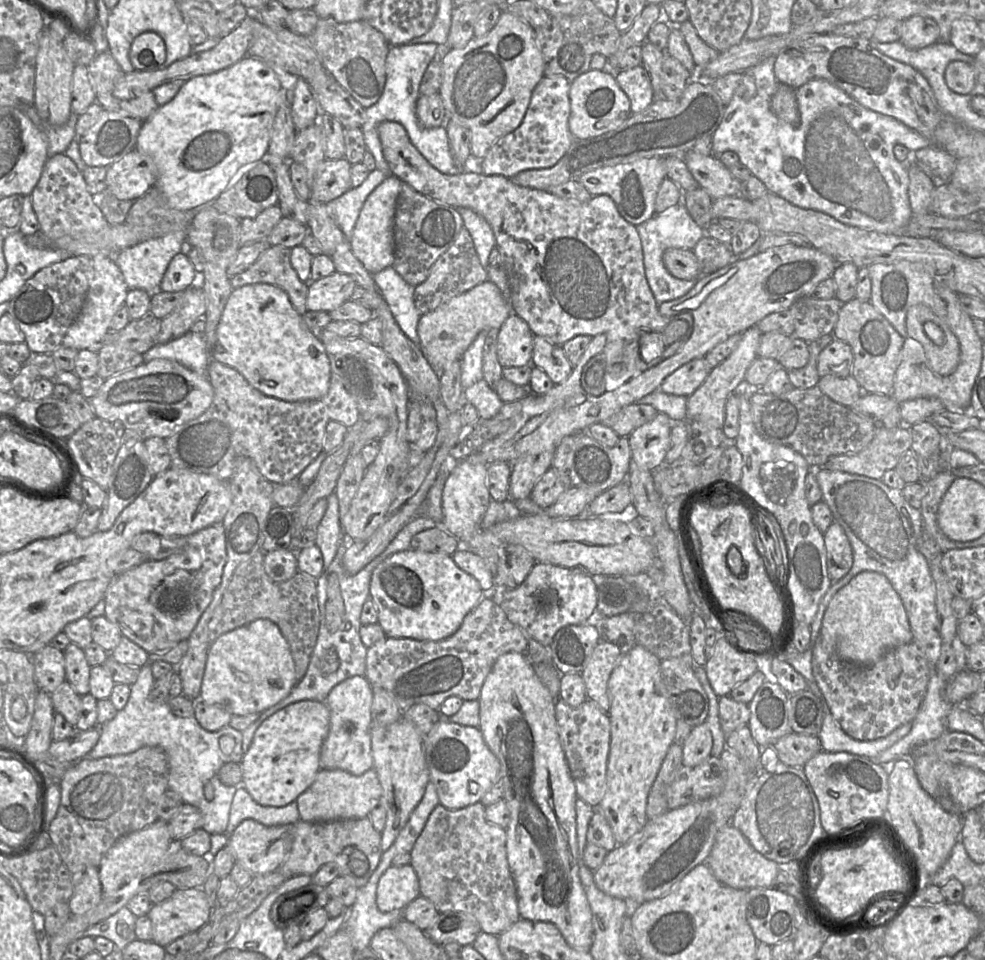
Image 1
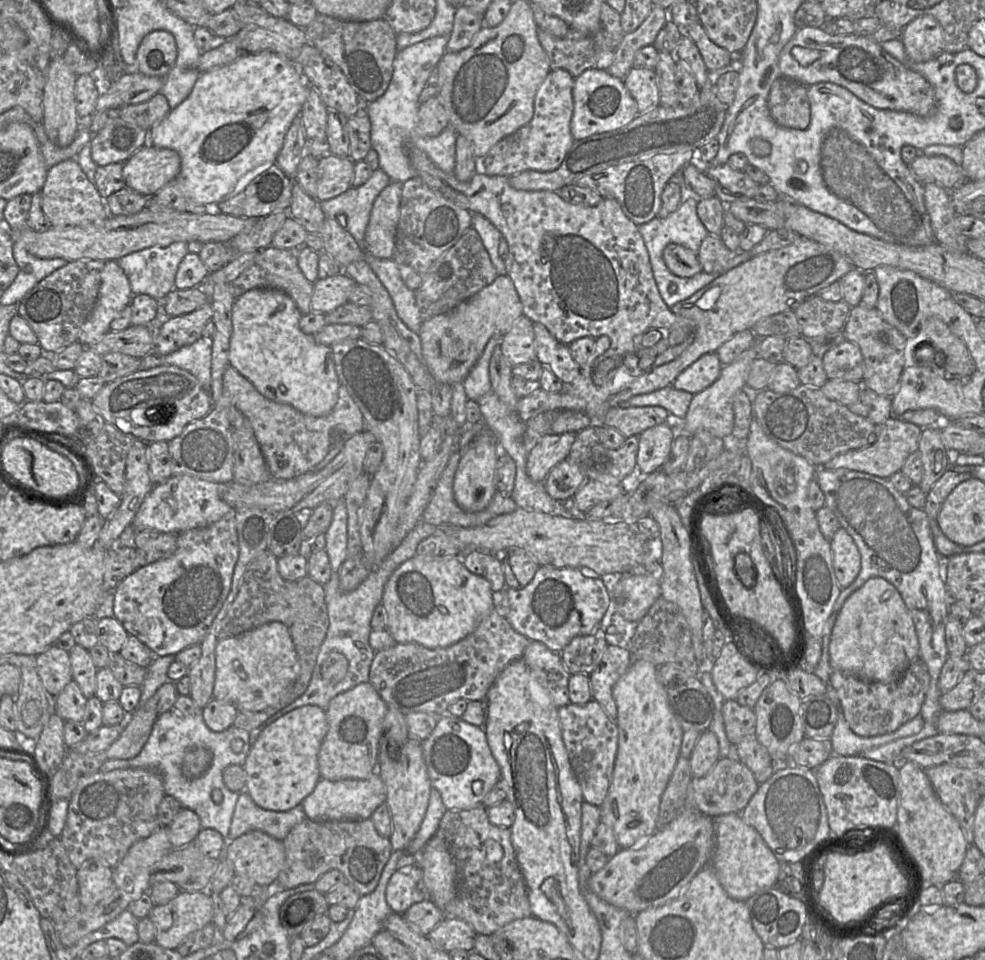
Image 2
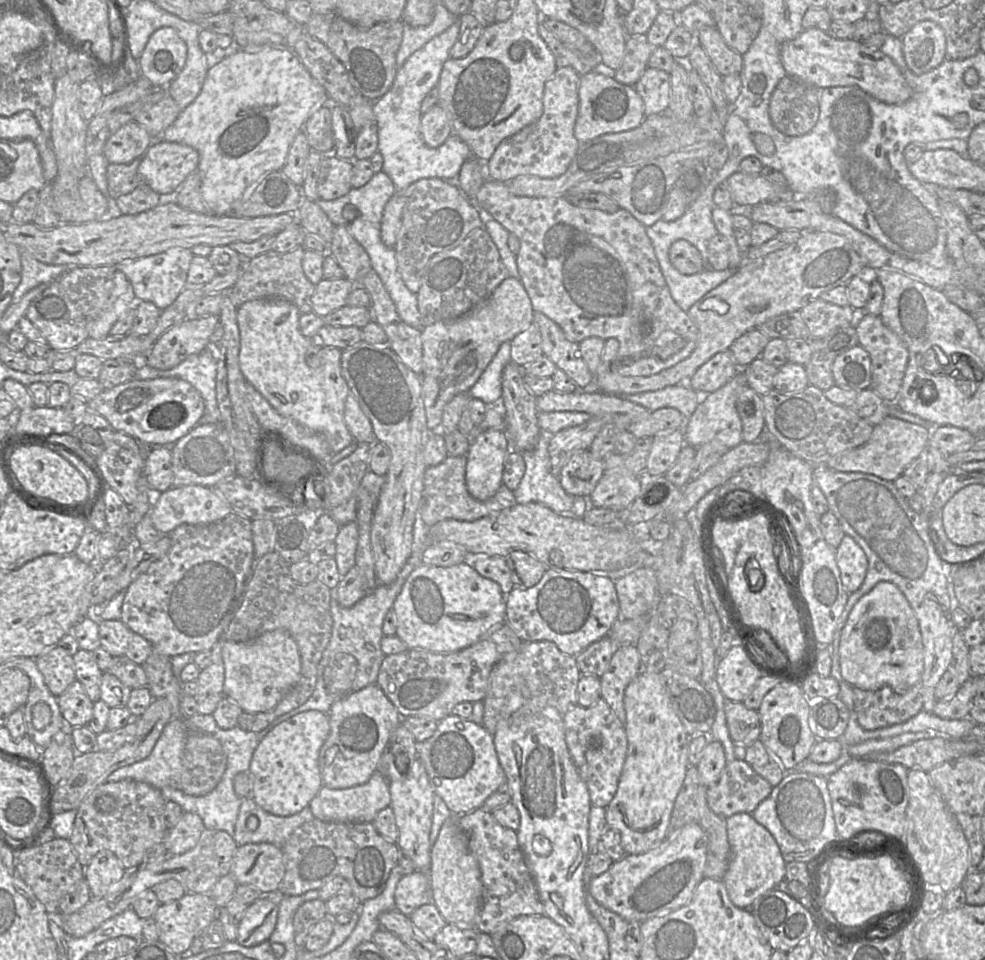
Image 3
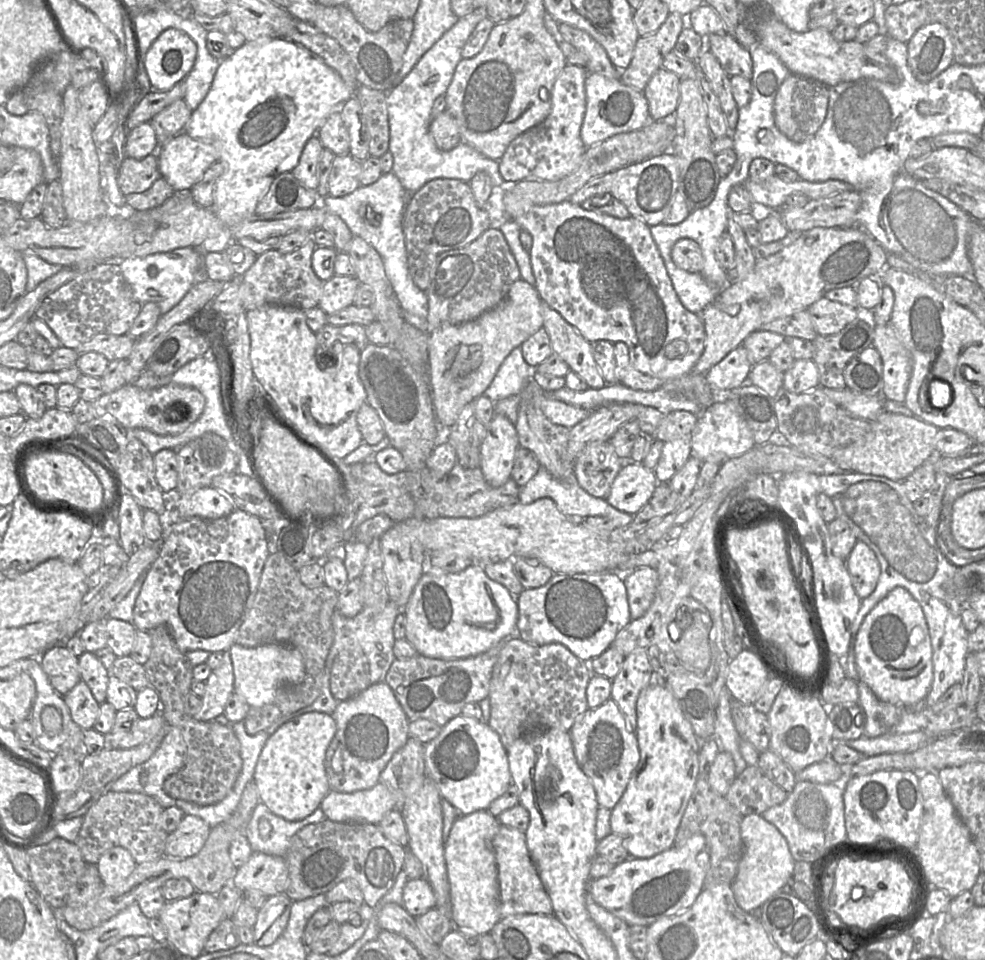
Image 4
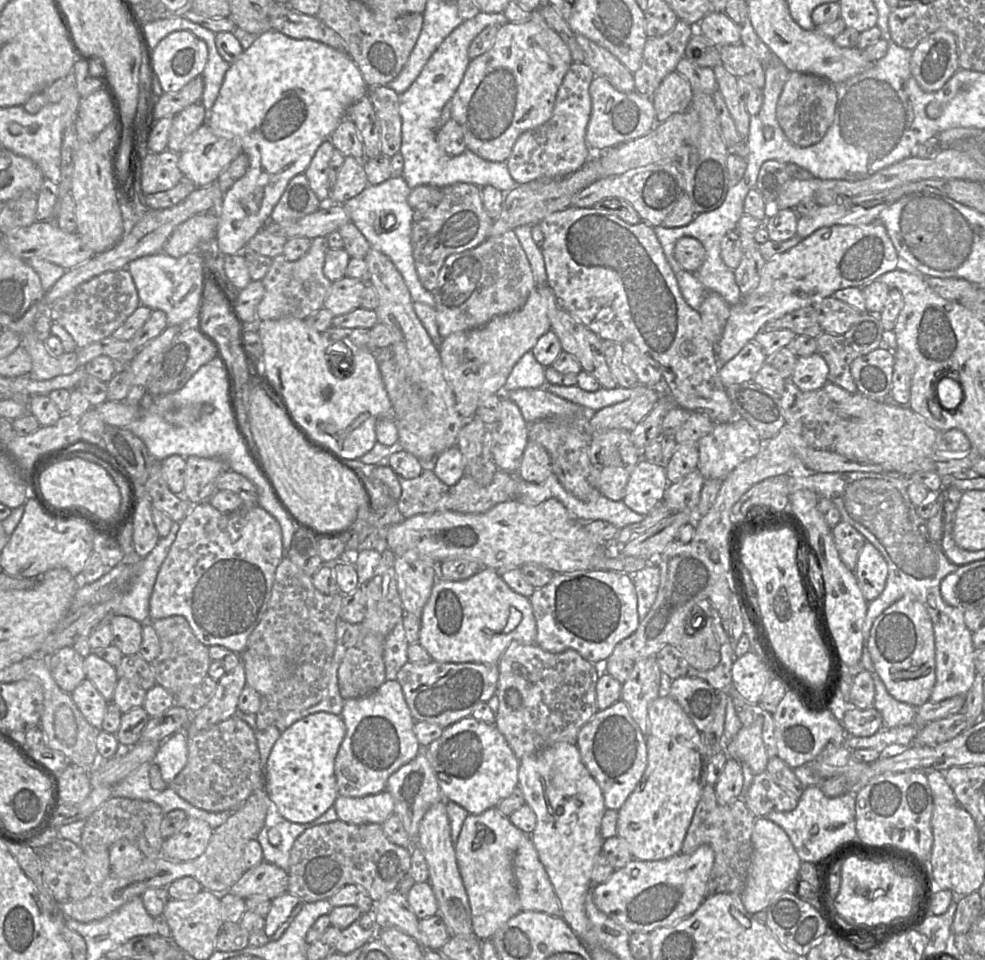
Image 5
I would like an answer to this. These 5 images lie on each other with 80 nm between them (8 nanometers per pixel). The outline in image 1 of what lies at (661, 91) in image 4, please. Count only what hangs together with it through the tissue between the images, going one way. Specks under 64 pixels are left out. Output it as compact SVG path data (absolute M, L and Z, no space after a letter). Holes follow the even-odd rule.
M642 65L616 71L614 76L629 98L632 113L645 110L655 100L651 77Z

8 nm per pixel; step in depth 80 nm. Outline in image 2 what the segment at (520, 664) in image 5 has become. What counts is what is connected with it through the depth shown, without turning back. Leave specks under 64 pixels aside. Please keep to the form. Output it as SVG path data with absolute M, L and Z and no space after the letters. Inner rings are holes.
M532 640L525 648L521 659L532 676L549 692L557 707L570 703L568 683L571 674L565 668L558 652Z

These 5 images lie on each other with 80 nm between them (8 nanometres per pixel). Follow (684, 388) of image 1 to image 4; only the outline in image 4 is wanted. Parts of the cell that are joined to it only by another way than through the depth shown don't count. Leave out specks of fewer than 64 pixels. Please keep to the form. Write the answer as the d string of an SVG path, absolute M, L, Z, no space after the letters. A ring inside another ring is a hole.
M739 346L712 366L705 376L715 391L729 392L748 382L752 367L753 364L748 359L747 350Z

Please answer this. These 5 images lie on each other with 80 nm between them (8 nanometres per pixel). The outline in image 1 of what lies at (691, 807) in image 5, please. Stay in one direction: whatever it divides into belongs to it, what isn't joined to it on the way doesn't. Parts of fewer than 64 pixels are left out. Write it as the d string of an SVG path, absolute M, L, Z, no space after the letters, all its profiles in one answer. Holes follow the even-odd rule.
M640 645L624 649L608 681L610 708L607 712L611 724L610 751L607 763L606 790L597 807L605 816L618 844L628 842L648 821L646 807L648 795L665 759L674 743L677 719L660 672L660 659Z

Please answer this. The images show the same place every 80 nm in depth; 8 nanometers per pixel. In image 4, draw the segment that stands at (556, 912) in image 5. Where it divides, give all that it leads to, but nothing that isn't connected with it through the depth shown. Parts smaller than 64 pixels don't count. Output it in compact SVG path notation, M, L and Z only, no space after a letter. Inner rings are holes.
M500 825L492 840L492 848L497 864L501 919L517 914L552 915L552 903L531 859L525 833Z

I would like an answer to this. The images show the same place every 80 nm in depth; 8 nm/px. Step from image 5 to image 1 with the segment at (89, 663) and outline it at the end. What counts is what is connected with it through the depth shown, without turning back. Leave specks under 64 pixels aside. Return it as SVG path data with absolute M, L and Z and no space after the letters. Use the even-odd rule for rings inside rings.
M70 643L63 651L65 659L66 682L80 696L90 694L90 670L84 650L76 644Z

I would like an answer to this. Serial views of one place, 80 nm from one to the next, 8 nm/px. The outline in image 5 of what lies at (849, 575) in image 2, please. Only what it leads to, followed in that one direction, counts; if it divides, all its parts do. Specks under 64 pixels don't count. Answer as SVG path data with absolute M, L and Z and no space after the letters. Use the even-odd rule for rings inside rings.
M866 542L863 546L854 574L868 602L876 599L883 592L888 576L888 566L879 550L870 542Z

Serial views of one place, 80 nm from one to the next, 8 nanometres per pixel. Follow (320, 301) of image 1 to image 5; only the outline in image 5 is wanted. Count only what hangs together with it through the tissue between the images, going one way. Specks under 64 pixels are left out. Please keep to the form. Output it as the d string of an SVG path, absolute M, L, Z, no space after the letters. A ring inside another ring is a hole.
M347 276L332 282L323 307L334 316L343 315L361 307L362 292L366 284L360 279Z

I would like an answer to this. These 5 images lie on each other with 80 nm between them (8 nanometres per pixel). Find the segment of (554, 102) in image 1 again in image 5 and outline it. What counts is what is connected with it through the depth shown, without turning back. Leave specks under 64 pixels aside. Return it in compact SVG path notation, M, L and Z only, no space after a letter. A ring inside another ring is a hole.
M573 62L557 91L550 119L526 131L516 140L506 164L511 177L518 185L570 175L595 153L586 141L586 128L591 114L589 86L595 77L593 70L585 62Z

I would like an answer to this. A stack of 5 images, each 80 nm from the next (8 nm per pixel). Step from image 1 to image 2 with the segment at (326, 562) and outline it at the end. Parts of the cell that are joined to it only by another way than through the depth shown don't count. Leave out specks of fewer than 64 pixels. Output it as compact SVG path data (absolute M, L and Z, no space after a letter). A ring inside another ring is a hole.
M343 501L333 503L332 506L332 521L327 532L324 534L326 539L324 550L329 557L332 572L339 572L341 565L348 557L348 515Z

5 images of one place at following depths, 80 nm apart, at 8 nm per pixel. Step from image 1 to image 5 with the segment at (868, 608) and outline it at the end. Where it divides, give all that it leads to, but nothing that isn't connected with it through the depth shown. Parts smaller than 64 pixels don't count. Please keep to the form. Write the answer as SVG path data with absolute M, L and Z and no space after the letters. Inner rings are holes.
M903 596L886 608L873 622L865 643L871 670L896 700L920 707L928 702L936 683L935 636L925 606Z

